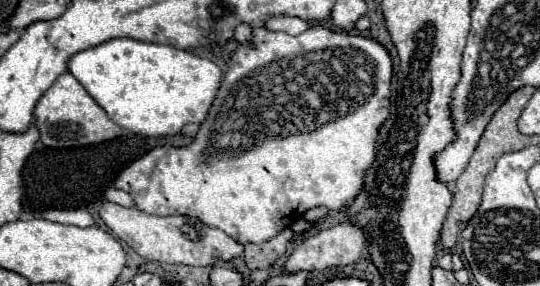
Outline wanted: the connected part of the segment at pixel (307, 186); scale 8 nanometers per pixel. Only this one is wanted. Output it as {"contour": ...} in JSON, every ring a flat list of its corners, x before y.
{"contour":[[320,23,308,27,300,35,288,35,284,31,268,31,264,27,252,29,252,41,248,45,238,45,232,53,228,63,228,71,224,75,222,87,212,103,210,115,204,119,202,127,198,129,194,141,188,147,156,147,132,165,128,165,116,179,114,187,126,191,136,201,140,211,150,215,188,215,196,217,210,227,222,229,232,239,240,241,242,245,248,243,264,243,270,241,278,231,298,221,308,209,312,207,328,207,330,211,338,211,344,205,354,201,354,195,362,191,362,183,366,171,372,167,376,159,376,141,380,135,380,127,388,119,390,113,390,81,392,81,392,57,378,41,362,35,350,35,346,31,332,31]]}

